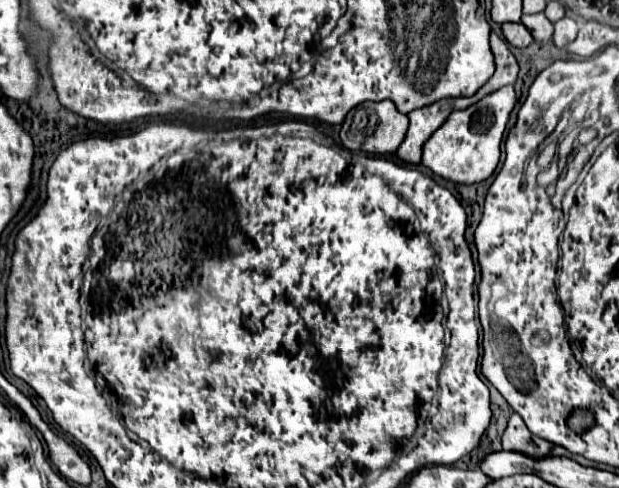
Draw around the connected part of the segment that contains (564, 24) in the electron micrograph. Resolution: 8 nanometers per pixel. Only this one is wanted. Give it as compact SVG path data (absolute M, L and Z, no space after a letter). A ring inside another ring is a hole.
M561 18L553 24L555 32L553 32L553 44L557 48L565 48L569 42L573 42L573 38L577 36L577 24L571 18Z

